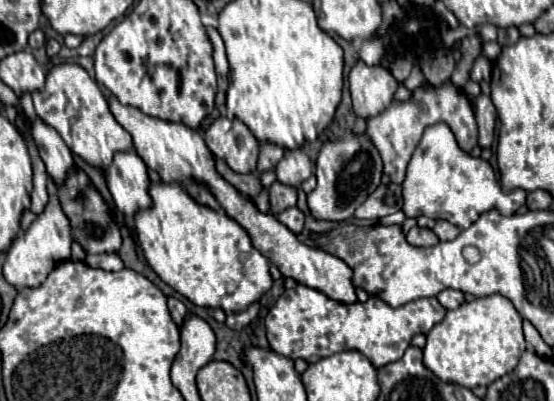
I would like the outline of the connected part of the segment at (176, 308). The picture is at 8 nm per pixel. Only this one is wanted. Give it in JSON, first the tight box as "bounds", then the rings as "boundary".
{"bounds":[168,298,186,326],"boundary":[[[168,298],[168,308],[170,308],[170,314],[172,314],[172,318],[174,318],[174,322],[180,326],[182,324],[182,320],[184,320],[184,316],[186,316],[186,306],[178,300],[178,298]]]}

